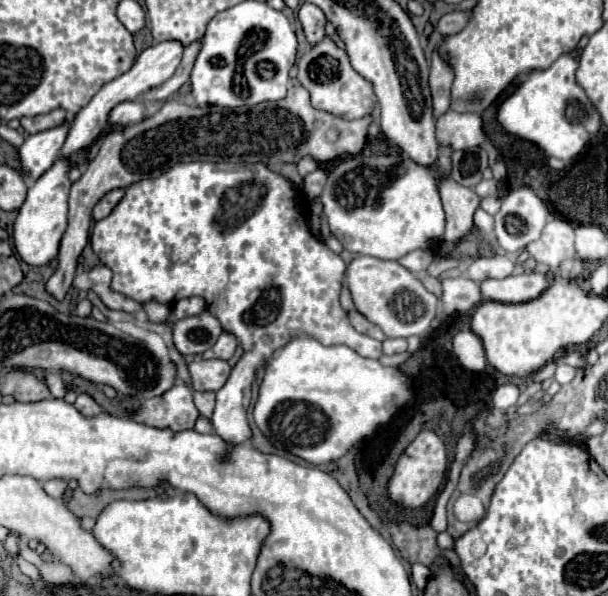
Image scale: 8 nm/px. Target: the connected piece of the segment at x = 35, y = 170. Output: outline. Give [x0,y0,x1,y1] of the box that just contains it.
[19,123,69,179]

